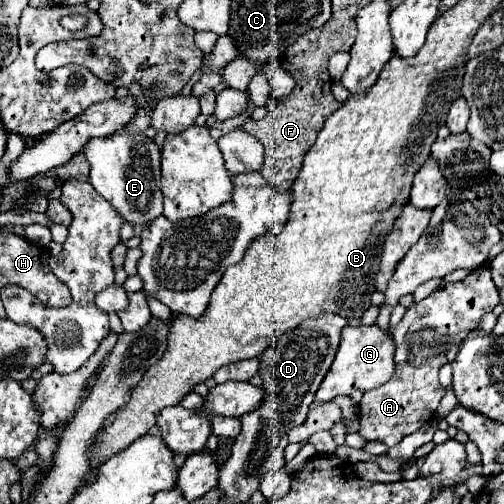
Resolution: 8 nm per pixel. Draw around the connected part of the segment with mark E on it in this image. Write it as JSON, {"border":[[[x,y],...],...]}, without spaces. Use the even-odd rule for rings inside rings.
{"border":[[[132,124],[104,138],[90,138],[84,146],[84,156],[90,164],[88,182],[106,198],[130,224],[148,224],[162,214],[160,192],[160,148],[144,132],[136,132]]]}

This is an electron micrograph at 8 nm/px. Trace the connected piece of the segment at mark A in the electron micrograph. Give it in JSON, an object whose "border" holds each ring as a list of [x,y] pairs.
{"border":[[[476,268],[464,280],[444,282],[428,298],[412,304],[398,326],[392,330],[396,358],[404,358],[404,362],[396,364],[396,372],[386,384],[362,394],[358,406],[358,434],[366,440],[378,440],[392,448],[404,436],[416,432],[424,422],[428,422],[444,396],[444,388],[438,382],[438,370],[446,364],[448,346],[462,342],[478,326],[476,322],[498,302],[500,296],[492,282],[490,270]]]}

